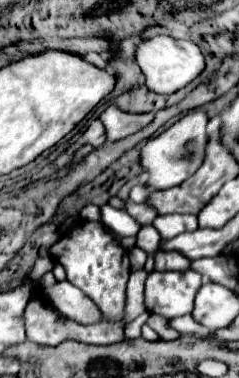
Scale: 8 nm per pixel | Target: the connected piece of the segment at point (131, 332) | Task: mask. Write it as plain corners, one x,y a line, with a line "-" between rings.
146,311
130,324
125,327
125,339
132,340
141,336
141,328
145,324
150,316
150,312

